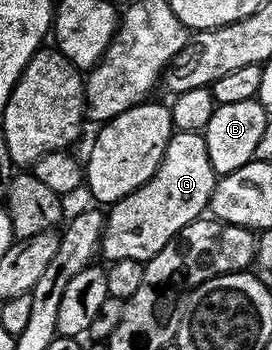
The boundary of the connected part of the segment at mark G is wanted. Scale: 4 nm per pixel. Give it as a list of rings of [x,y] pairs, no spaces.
[[[176,131],[150,181],[107,208],[99,254],[105,255],[108,261],[152,259],[158,249],[170,242],[183,227],[205,214],[211,204],[217,178],[216,170],[210,165],[210,153],[206,153],[203,134],[198,131]]]

